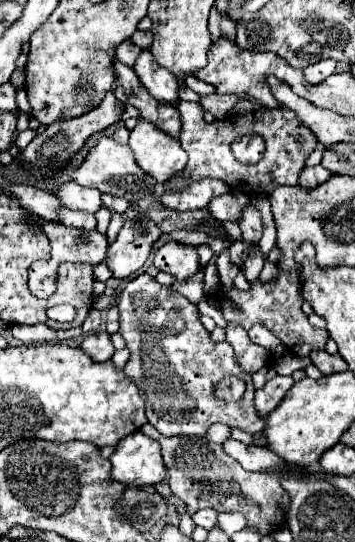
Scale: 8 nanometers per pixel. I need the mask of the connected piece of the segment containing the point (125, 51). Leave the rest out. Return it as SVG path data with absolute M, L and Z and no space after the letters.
M129 37L129 41L123 41L119 47L117 47L117 51L115 51L115 55L117 55L117 59L119 61L125 61L127 65L133 65L133 61L135 61L135 57L139 55L139 47L131 41L131 37Z

